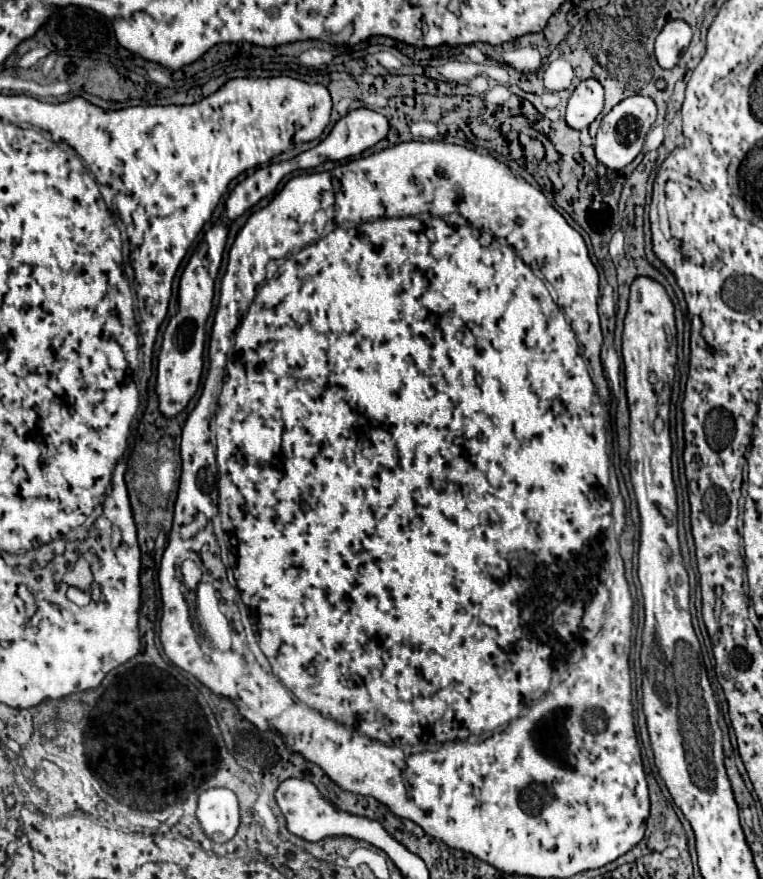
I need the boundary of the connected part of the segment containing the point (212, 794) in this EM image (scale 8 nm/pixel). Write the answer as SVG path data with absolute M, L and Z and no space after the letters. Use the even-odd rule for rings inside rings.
M209 789L201 793L197 819L201 821L203 831L217 843L233 839L239 827L239 809L237 797L229 789Z

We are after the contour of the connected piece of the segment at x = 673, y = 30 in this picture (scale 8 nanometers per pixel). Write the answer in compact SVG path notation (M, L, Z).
M683 19L669 21L657 35L655 57L663 69L671 69L679 63L681 53L691 43L691 27Z

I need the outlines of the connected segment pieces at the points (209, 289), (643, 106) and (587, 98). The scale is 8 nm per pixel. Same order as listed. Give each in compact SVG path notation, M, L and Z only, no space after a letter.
M217 221L211 231L205 233L203 243L191 255L187 267L179 279L179 309L177 315L169 319L163 333L159 363L157 363L157 397L159 409L165 417L175 417L183 411L189 399L195 395L203 371L203 345L205 345L205 323L213 307L215 277L221 265L221 255L227 241L227 229Z
M633 95L633 97L623 99L621 103L617 103L603 117L603 123L597 129L597 139L595 139L597 159L609 169L623 169L625 165L629 165L641 153L645 135L651 129L651 125L655 123L655 117L657 117L657 107L651 97Z
M597 79L581 81L567 105L567 125L573 129L587 129L603 109L603 87Z

